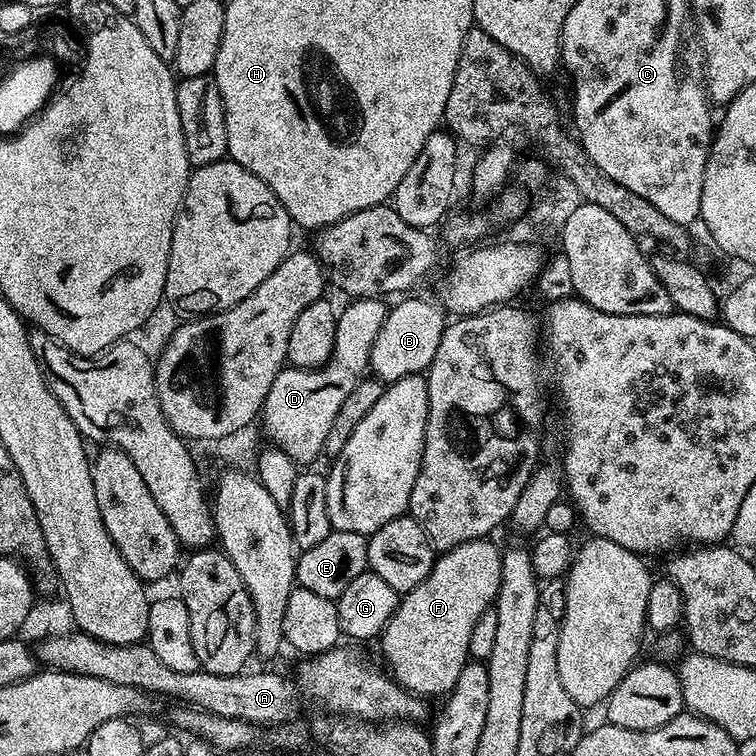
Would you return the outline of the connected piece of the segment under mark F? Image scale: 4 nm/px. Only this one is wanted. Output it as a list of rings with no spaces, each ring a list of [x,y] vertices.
[[[491,539],[467,540],[454,546],[449,552],[441,552],[435,557],[432,573],[414,590],[403,593],[397,603],[390,622],[378,637],[383,663],[393,680],[413,696],[429,698],[451,693],[456,687],[462,670],[470,662],[468,647],[470,634],[474,634],[474,622],[483,612],[489,611],[496,603],[498,586],[502,582],[502,552],[492,545]]]

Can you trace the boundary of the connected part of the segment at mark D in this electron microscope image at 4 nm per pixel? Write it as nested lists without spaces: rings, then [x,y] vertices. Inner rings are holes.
[[[375,296],[351,301],[349,308],[340,308],[336,318],[336,341],[327,364],[321,368],[285,366],[274,378],[264,399],[262,421],[271,443],[280,448],[297,465],[308,466],[324,452],[326,434],[338,415],[338,406],[346,402],[350,390],[369,375],[370,346],[382,330],[389,305]]]

